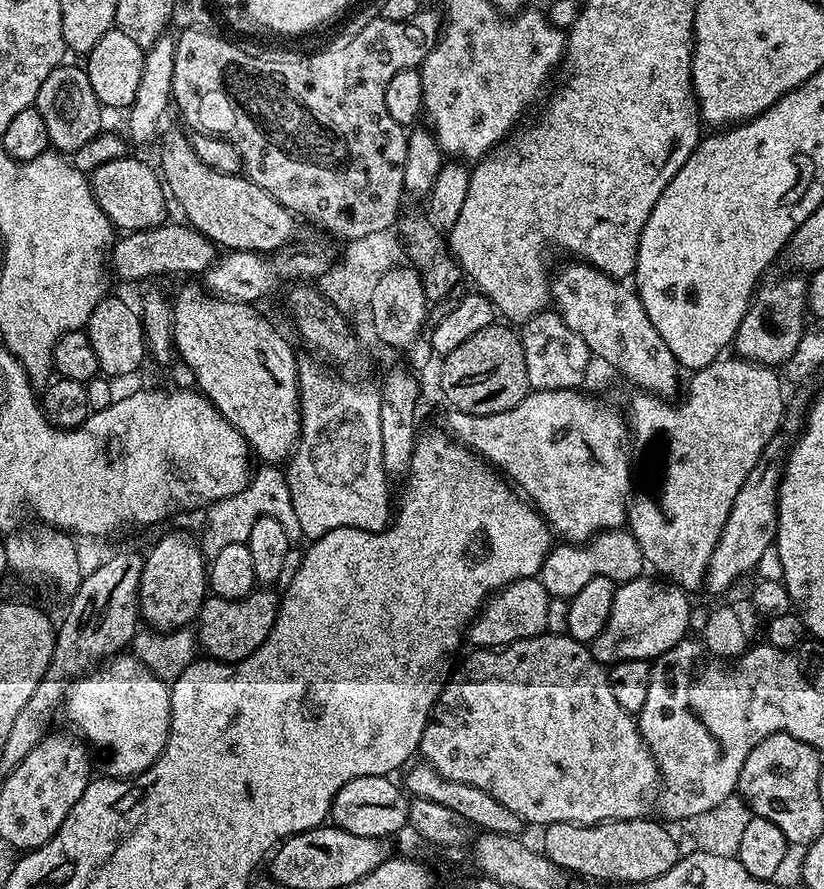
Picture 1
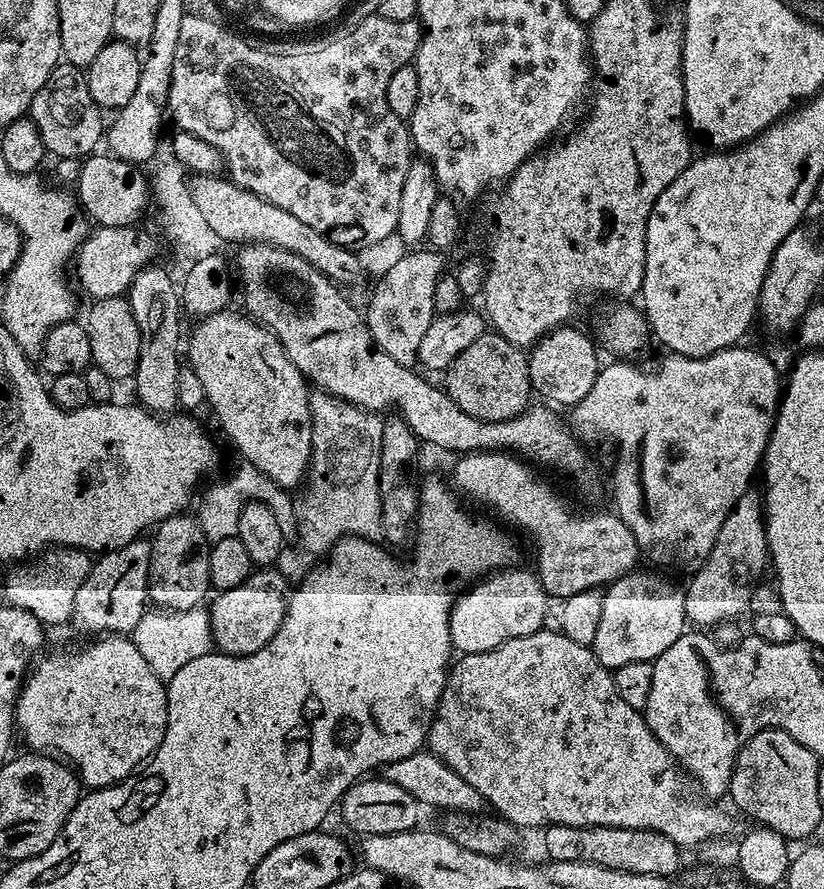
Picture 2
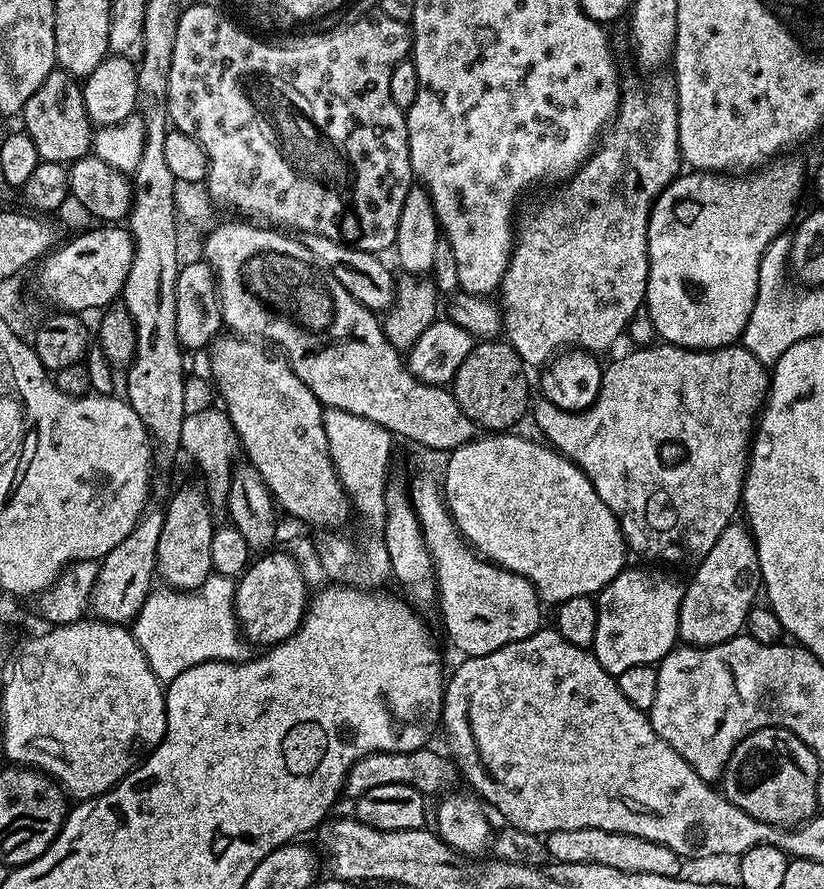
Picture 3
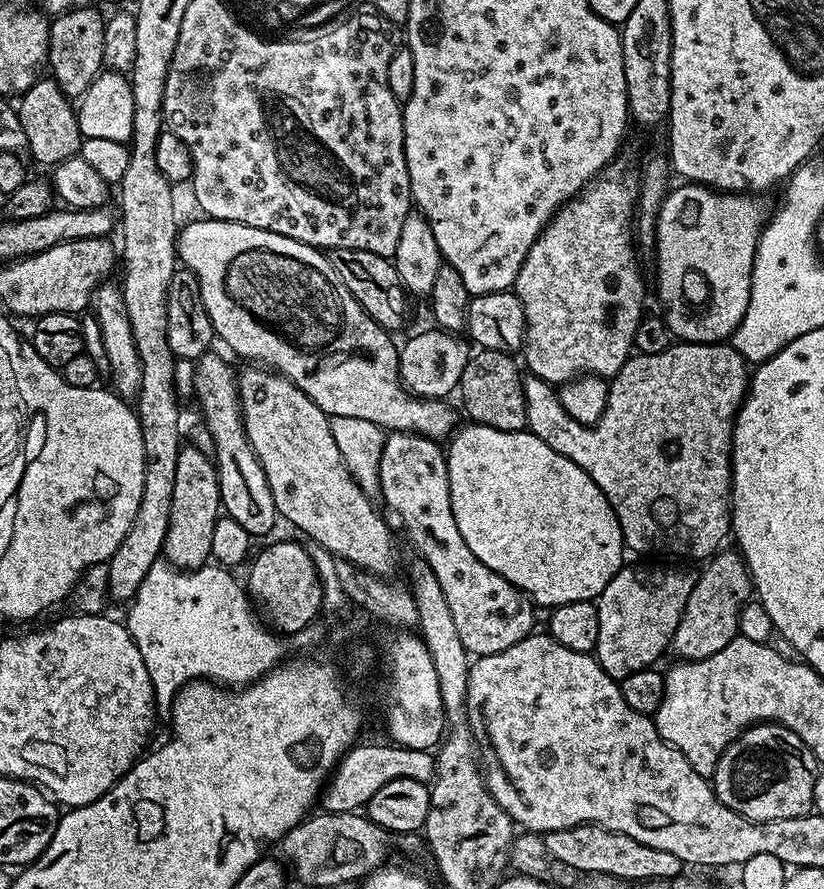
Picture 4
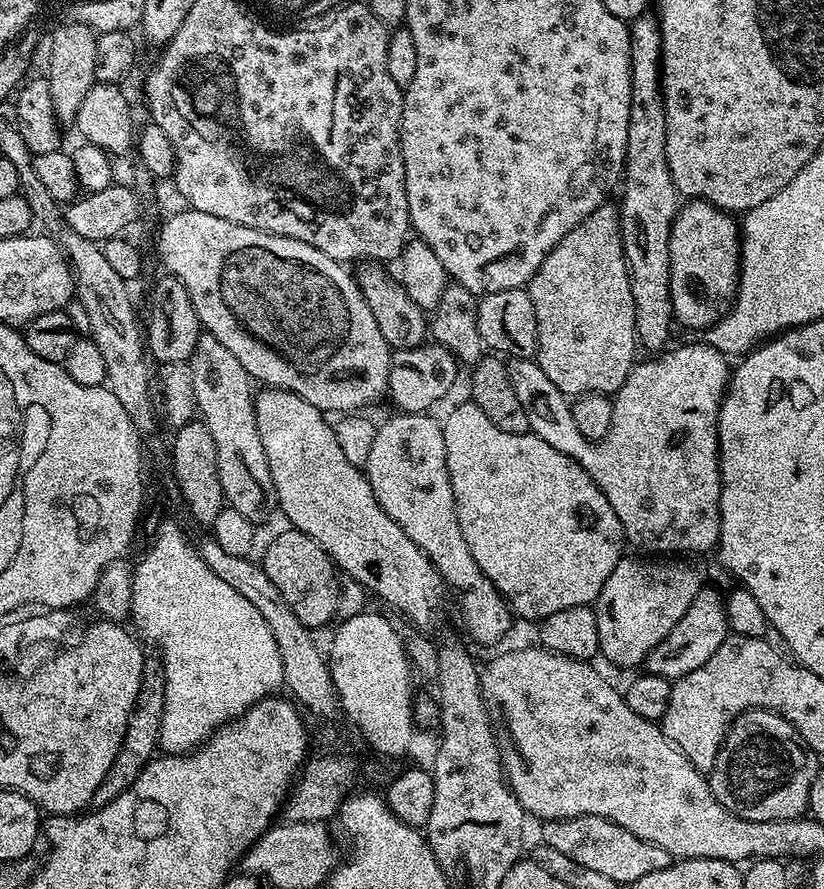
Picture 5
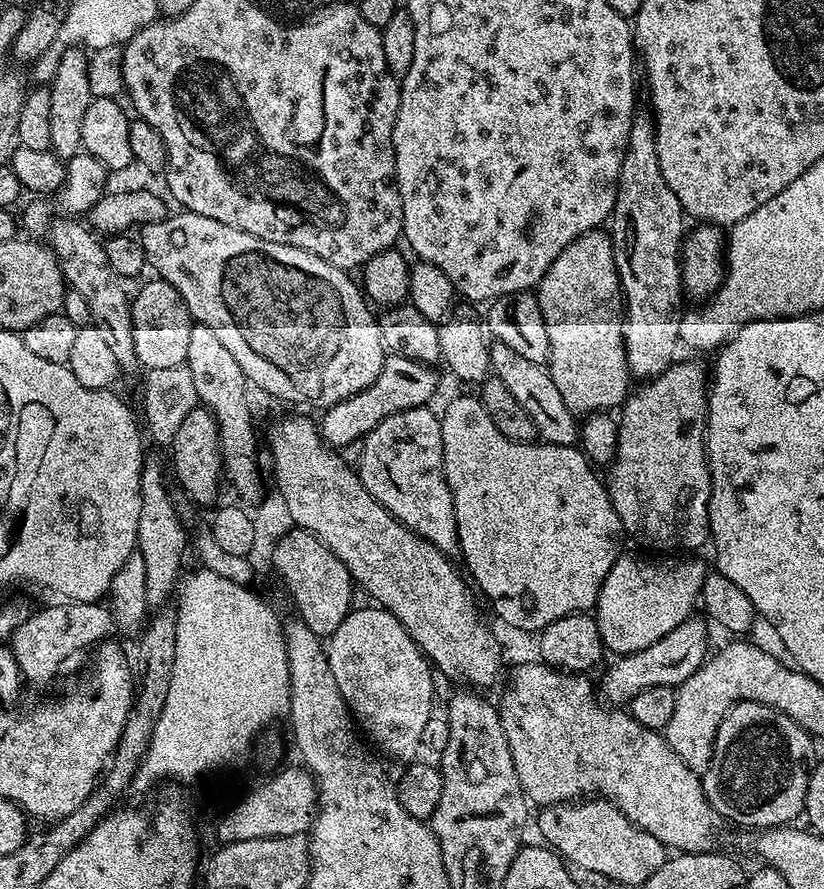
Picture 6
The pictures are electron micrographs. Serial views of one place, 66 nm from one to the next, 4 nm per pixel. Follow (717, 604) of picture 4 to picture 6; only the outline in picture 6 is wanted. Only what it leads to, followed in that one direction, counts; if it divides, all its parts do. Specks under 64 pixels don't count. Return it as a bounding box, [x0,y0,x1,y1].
[603,618,710,706]

